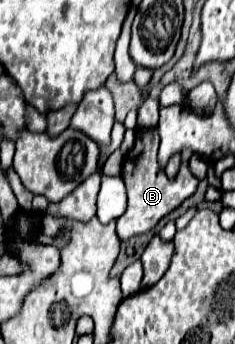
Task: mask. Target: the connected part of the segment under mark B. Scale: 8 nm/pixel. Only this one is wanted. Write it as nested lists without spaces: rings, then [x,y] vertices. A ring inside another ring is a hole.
[[[142,130],[136,138],[134,148],[126,154],[126,160],[134,162],[134,170],[132,170],[132,176],[128,176],[128,174],[124,176],[126,190],[128,190],[128,208],[118,218],[116,230],[118,230],[120,240],[128,240],[136,234],[144,234],[144,232],[152,230],[160,222],[160,218],[164,218],[168,212],[178,208],[188,196],[192,196],[196,192],[198,178],[190,172],[188,163],[181,163],[176,180],[168,180],[166,174],[158,166],[156,154],[158,154],[158,134],[156,134],[156,130]]]

